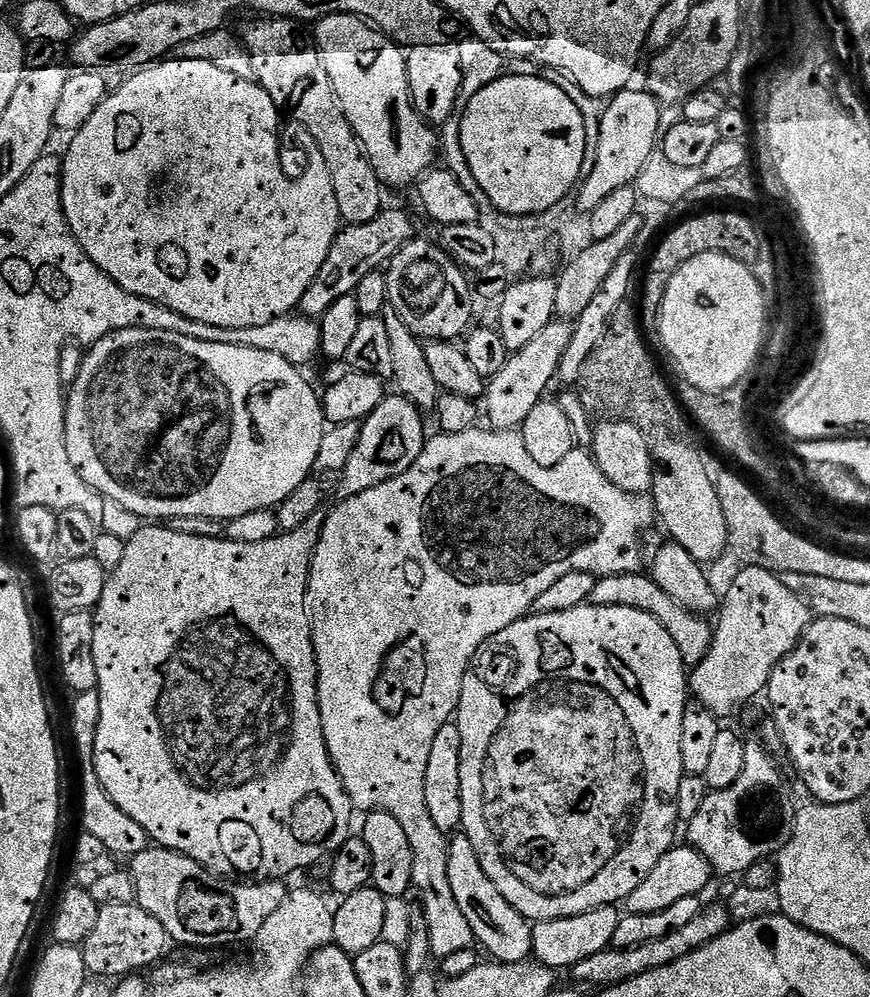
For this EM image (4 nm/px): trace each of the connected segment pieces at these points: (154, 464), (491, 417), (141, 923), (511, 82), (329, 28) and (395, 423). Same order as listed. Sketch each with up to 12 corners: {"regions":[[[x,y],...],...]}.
{"regions":[[[123,328],[85,351],[66,454],[168,522],[275,509],[318,392],[270,350]],[[553,320],[490,377],[493,429],[519,429],[557,379],[573,327]],[[137,903],[103,906],[82,945],[89,977],[156,964],[166,926]],[[503,76],[460,144],[499,213],[577,187],[586,125],[538,76]],[[359,16],[315,21],[340,110],[385,185],[415,185],[438,136],[405,49]],[[385,395],[362,421],[340,496],[402,475],[424,449],[420,409]]]}

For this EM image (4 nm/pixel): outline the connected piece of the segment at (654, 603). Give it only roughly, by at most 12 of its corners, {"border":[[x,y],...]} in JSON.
{"border":[[643,571],[599,577],[591,603],[633,608],[700,664],[713,625],[675,604]]}

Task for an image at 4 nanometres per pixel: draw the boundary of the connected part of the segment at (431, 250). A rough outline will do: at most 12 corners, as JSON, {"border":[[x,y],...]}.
{"border":[[413,238],[386,268],[387,303],[415,336],[463,337],[465,269]]}

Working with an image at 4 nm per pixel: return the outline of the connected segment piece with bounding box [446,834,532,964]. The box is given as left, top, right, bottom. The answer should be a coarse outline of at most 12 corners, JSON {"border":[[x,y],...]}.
{"border":[[468,836],[449,839],[446,874],[475,943],[525,963],[532,924],[498,894]]}

